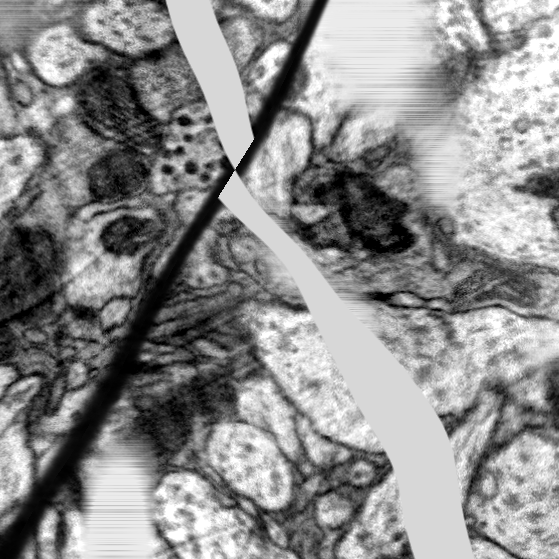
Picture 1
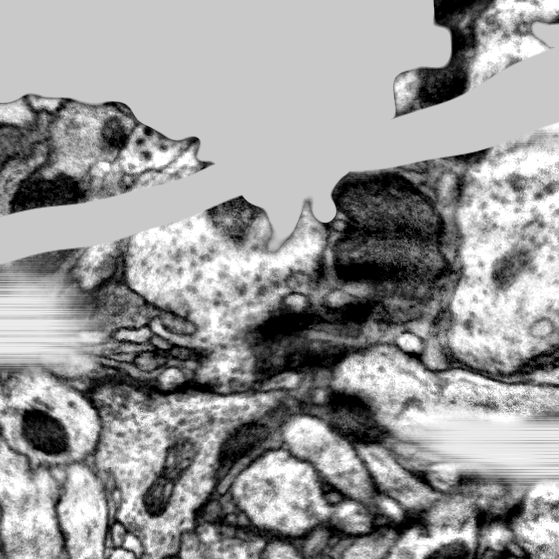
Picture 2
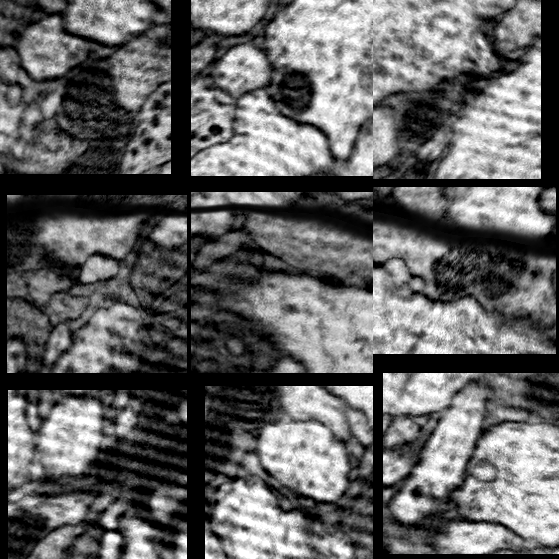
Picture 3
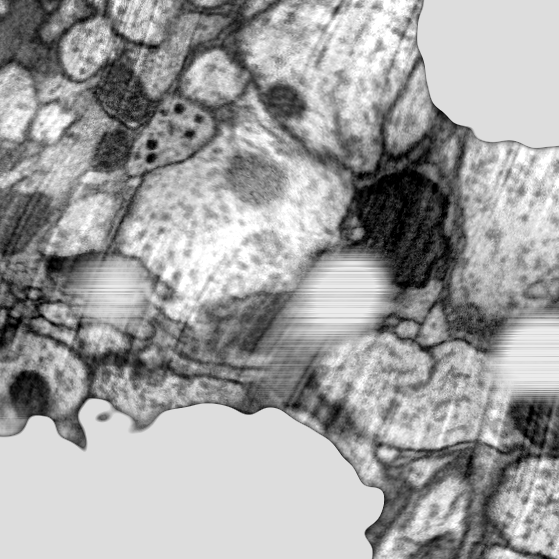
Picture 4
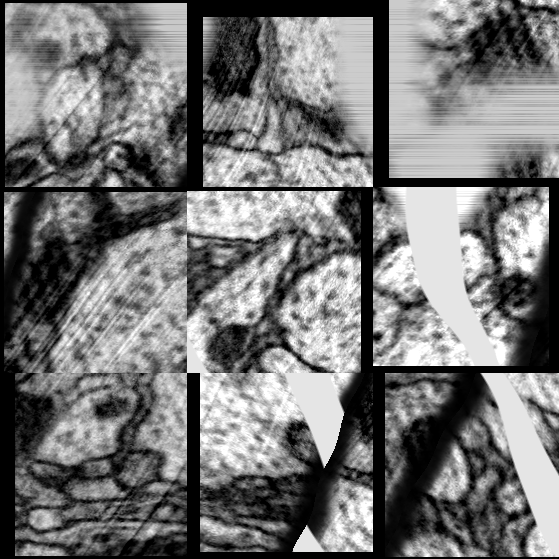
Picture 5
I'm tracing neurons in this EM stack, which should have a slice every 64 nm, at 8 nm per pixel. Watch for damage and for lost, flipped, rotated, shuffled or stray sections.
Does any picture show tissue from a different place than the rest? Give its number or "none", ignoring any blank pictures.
none

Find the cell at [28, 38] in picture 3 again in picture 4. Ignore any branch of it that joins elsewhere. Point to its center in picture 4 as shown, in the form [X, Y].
[86, 48]

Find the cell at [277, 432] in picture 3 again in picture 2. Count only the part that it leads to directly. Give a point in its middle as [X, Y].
[280, 494]

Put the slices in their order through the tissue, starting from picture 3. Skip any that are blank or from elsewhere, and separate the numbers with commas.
3, 1, 5, 4, 2

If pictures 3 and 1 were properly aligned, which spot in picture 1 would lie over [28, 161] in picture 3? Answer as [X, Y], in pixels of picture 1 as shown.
[50, 151]

